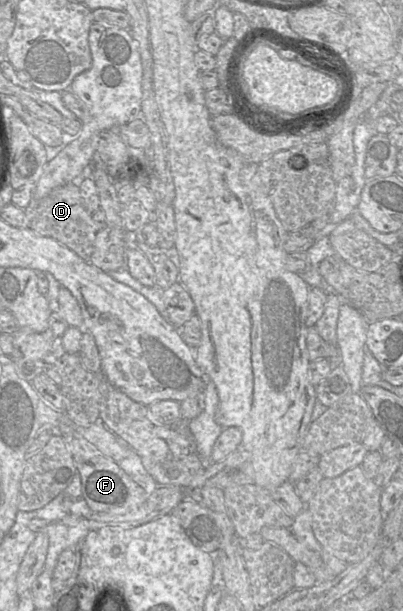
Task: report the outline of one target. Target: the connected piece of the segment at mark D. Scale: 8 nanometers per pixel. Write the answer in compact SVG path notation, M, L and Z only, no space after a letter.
M72 181L52 190L40 199L32 199L24 209L26 226L42 236L49 236L74 251L84 261L89 262L94 250L96 231L92 215L83 205L79 181Z

